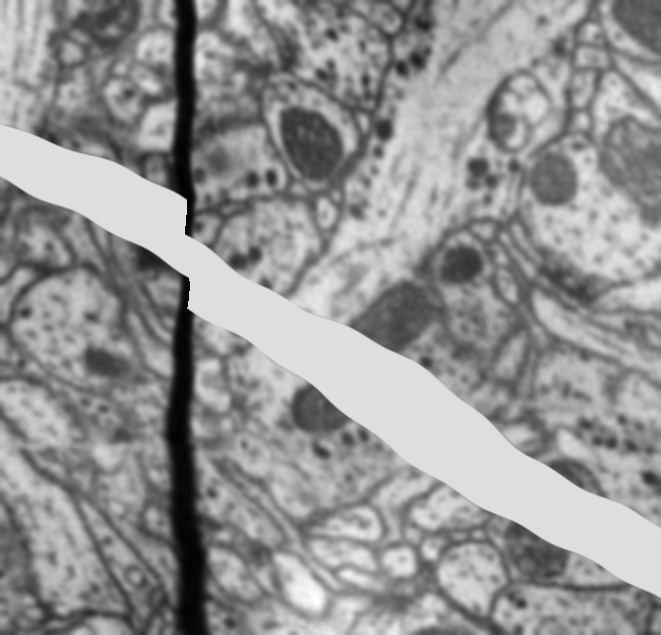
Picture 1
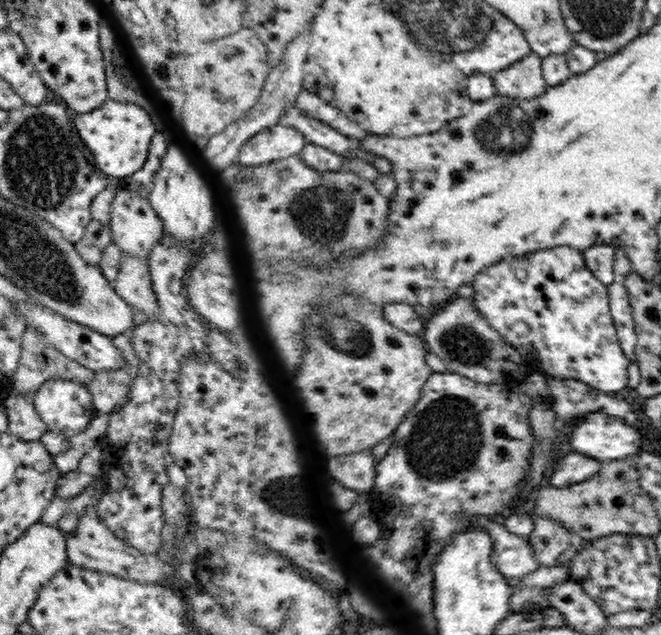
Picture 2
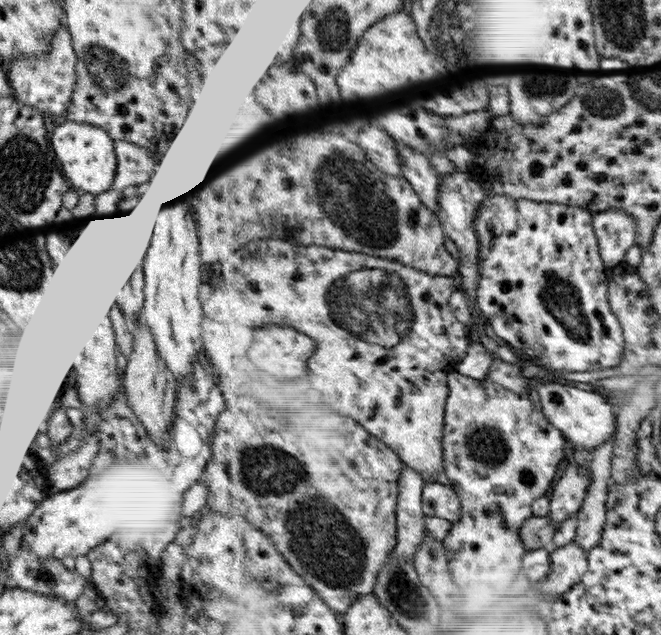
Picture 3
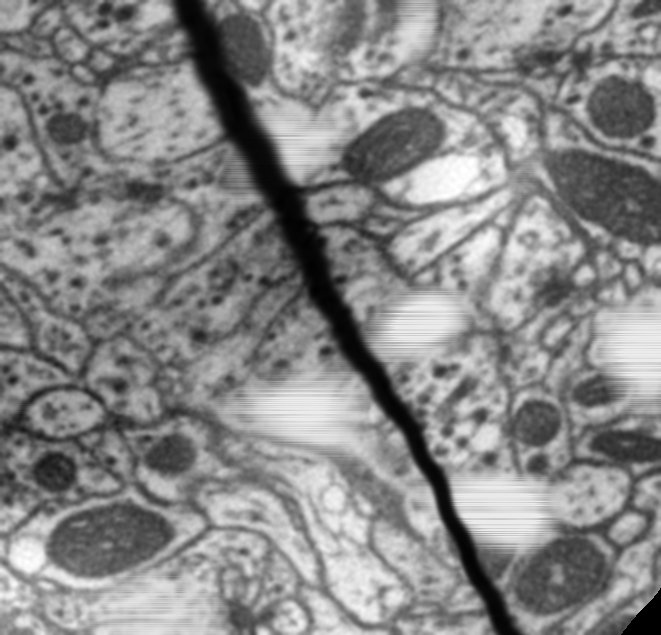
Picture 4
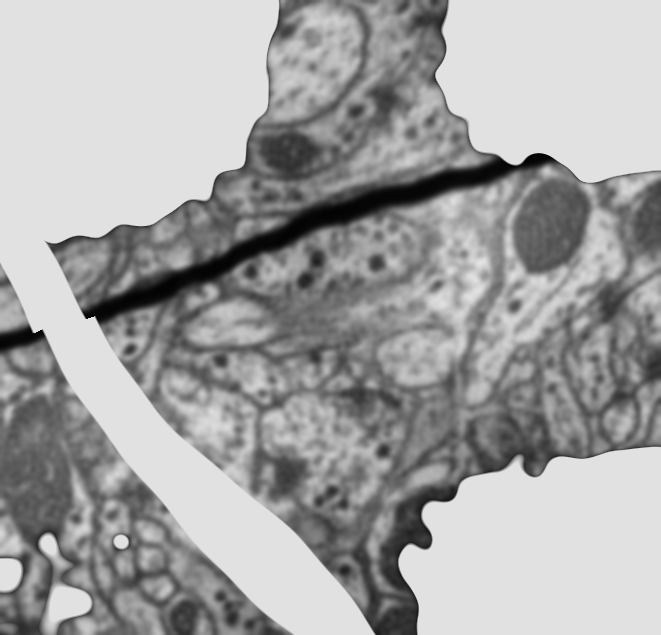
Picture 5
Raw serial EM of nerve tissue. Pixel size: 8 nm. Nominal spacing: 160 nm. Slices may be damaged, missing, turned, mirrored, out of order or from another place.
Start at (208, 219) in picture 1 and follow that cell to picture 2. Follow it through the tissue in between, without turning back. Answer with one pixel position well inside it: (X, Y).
(357, 470)

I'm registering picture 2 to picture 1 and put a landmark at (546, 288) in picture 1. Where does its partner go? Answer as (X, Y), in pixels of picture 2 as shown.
(313, 112)

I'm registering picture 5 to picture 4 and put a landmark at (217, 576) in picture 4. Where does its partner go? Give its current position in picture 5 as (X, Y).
(626, 341)

